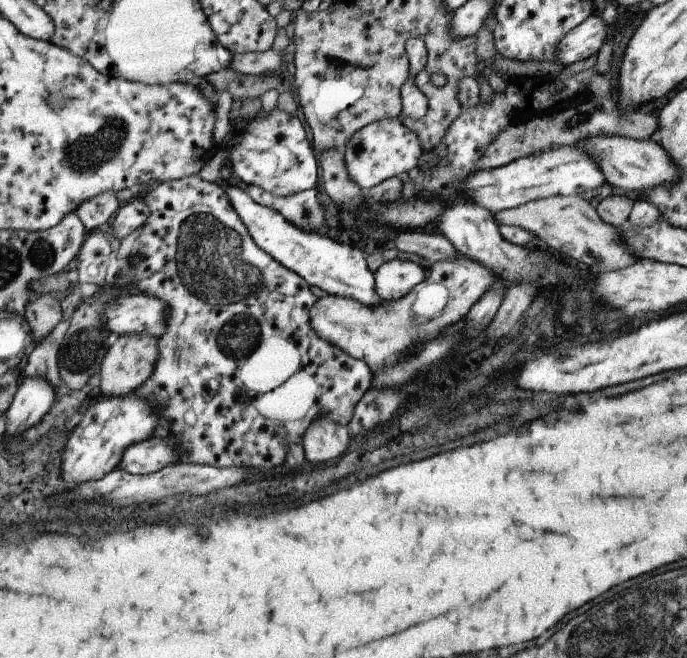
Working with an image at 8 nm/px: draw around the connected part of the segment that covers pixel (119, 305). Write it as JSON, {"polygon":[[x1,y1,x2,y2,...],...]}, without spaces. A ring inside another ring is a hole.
{"polygon":[[147,294,114,297,103,306,106,326,116,335,147,334,159,337,166,326,169,306]]}

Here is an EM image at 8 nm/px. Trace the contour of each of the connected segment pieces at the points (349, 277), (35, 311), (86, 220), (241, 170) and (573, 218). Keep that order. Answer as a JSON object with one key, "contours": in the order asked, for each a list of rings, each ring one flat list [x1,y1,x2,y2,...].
{"contours":[[[224,185,230,204,246,225,250,238,270,256,273,256,280,264,283,264,288,270,295,272,301,276,310,286,318,286,322,290,328,292,329,295,339,297,350,297,359,300,365,305,379,305,382,300,375,291,375,280,373,272,368,269,367,258,360,248,350,246,348,244,338,243,330,239,328,236,320,232,306,232,304,229,298,228,288,219,285,219,280,212,275,211,272,207,265,207,258,204,250,198,250,195,236,186]],[[42,295,30,300,25,310,25,319,35,343,48,337,57,324,62,322,59,296]],[[103,192,93,199,83,202,75,210,86,232,105,229,113,220,122,203,116,199,116,193]],[[274,107,271,113,259,111,243,130,235,131,239,141,228,147,228,157,234,172,248,185,256,185,277,197,314,189,316,186,316,156,314,146,306,139,306,130,296,115]],[[558,195,532,201,515,209,494,213,494,218,498,226,516,225,525,228,546,242,549,250,558,250,590,268,598,268,598,272,615,271,641,262,623,243,619,228,604,222,590,201,576,195]]]}

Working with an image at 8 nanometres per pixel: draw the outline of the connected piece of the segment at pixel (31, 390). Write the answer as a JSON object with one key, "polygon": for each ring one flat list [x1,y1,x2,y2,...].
{"polygon":[[26,377,6,412,6,436,20,436,52,408,56,390,43,378]]}

